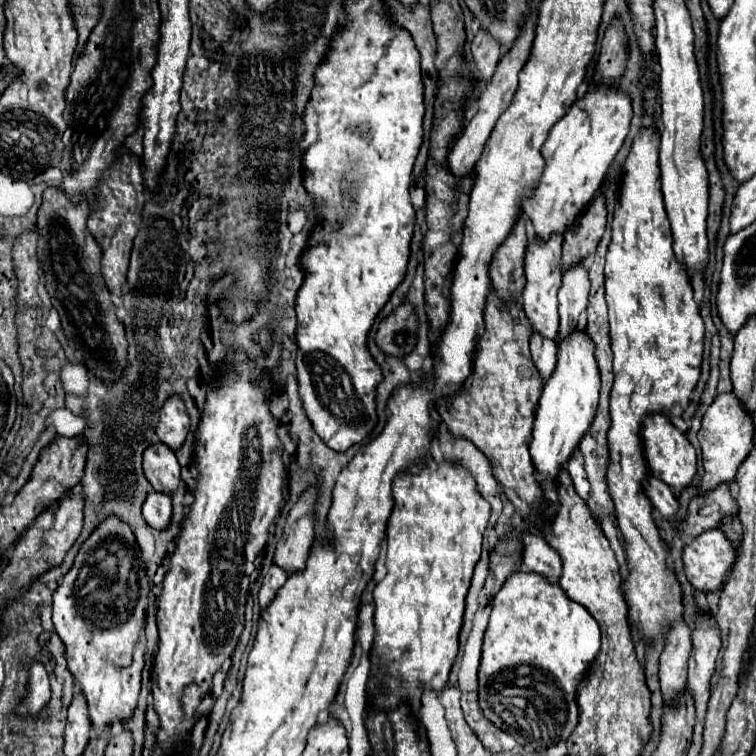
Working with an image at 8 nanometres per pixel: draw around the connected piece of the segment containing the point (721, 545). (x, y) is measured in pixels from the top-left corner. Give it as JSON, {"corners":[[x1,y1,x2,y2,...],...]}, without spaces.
{"corners":[[719,528,705,530,703,534,693,538,683,548,683,572,685,572,687,580,689,580,689,584,695,590,701,590,701,592,717,592,723,586,723,580,725,580,727,572,731,570,733,562,735,562,733,544,725,536,721,536]]}

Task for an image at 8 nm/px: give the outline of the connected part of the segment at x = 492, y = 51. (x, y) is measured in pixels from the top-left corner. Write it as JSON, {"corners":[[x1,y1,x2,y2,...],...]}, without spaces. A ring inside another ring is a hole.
{"corners":[[481,28,471,44,471,52,473,52,473,60,475,60,481,76,485,80,489,80,501,58,501,44,487,30]]}

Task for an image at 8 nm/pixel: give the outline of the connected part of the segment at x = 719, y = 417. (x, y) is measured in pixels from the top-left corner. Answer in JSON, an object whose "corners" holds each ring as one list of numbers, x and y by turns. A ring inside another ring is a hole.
{"corners":[[719,394,715,402,707,408,703,416,701,430,697,434,701,444,701,462,703,462,703,476,697,484,697,494,705,494,715,490,723,482,733,482,739,464,747,458,749,450,753,448,753,418,749,418,749,412,733,398,733,394]]}

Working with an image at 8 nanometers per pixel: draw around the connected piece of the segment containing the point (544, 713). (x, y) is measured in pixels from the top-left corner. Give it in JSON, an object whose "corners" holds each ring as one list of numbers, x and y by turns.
{"corners":[[535,532,525,534,523,564,529,572,517,572,499,594,493,598,493,610,489,616,489,626,483,638,483,656,479,666,479,706,483,716,493,722,499,730,513,736,517,744,543,750,559,742,565,742,573,728,577,726,577,686,599,652,601,634,595,618,581,608,577,602,569,600,559,588,561,578,561,558,559,554]]}

